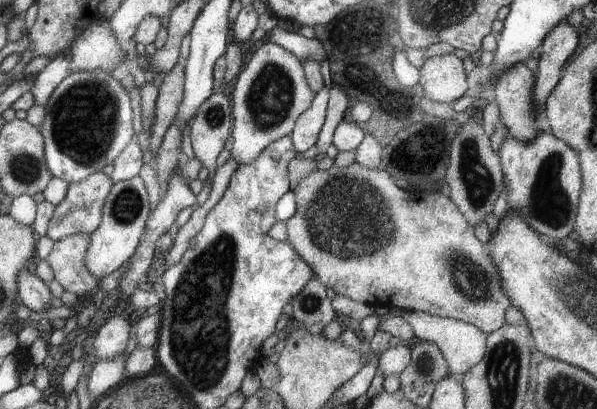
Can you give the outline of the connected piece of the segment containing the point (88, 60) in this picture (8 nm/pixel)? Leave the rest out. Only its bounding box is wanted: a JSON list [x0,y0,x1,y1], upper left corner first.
[67,18,124,73]

